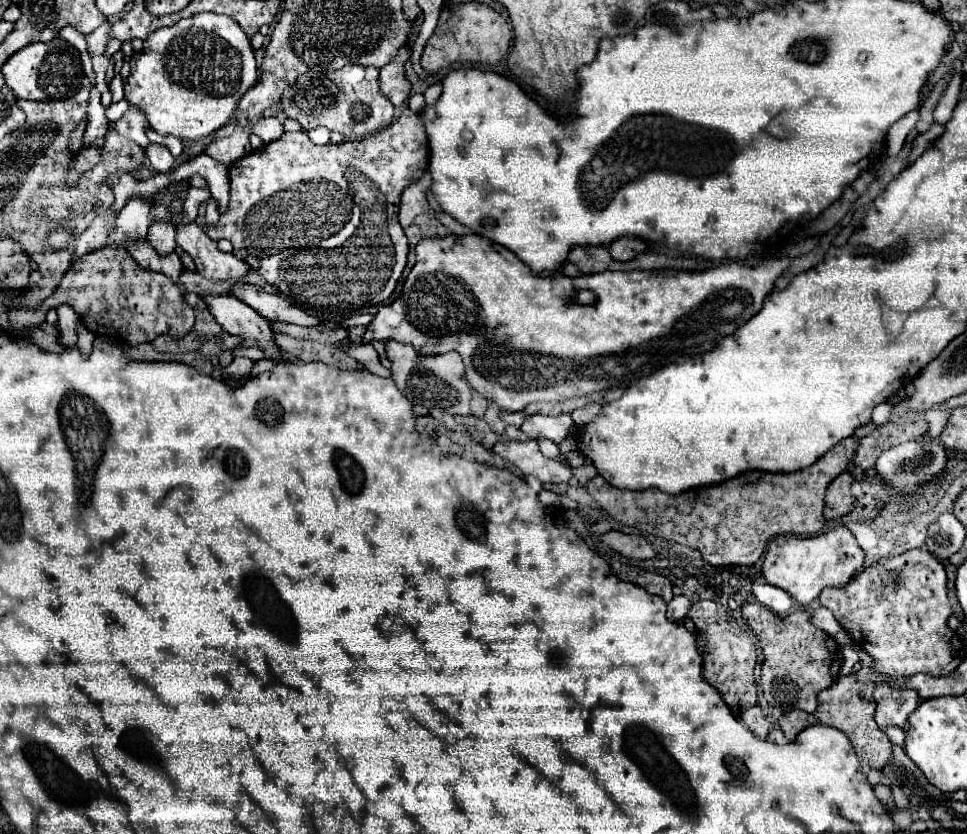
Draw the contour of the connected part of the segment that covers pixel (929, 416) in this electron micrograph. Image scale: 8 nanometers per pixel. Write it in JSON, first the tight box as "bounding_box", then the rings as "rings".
{"bounding_box":[926,406,950,440],"rings":[[[934,406],[926,412],[926,422],[928,422],[928,434],[929,436],[936,440],[940,436],[940,432],[944,430],[946,426],[946,420],[948,420],[948,414],[950,410],[946,406]]]}

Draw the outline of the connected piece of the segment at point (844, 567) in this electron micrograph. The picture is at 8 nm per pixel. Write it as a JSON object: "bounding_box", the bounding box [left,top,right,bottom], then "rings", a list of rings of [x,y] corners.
{"bounding_box":[762,526,864,606],"rings":[[[836,526],[820,536],[776,536],[768,544],[768,552],[762,564],[762,576],[768,584],[786,590],[796,604],[808,606],[814,598],[820,596],[824,588],[846,586],[858,570],[864,568],[864,554],[856,538],[846,526]]]}

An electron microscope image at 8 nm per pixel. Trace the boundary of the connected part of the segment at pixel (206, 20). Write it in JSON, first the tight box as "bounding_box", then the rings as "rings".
{"bounding_box":[124,12,258,140],"rings":[[[202,12],[180,20],[170,28],[156,30],[144,40],[144,48],[134,56],[130,76],[124,82],[124,98],[130,106],[146,112],[150,126],[158,134],[172,134],[182,140],[198,140],[230,122],[240,98],[256,84],[256,80],[258,70],[248,36],[230,16]]]}

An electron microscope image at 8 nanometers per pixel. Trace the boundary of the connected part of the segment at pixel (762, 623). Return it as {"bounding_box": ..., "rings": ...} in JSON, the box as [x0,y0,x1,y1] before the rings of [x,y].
{"bounding_box":[742,602,844,712],"rings":[[[748,602],[742,606],[742,614],[746,614],[746,626],[758,636],[762,646],[764,662],[760,686],[768,704],[782,710],[798,708],[804,712],[814,712],[818,692],[834,684],[844,662],[836,640],[810,622],[810,612],[778,616],[758,602]]]}

